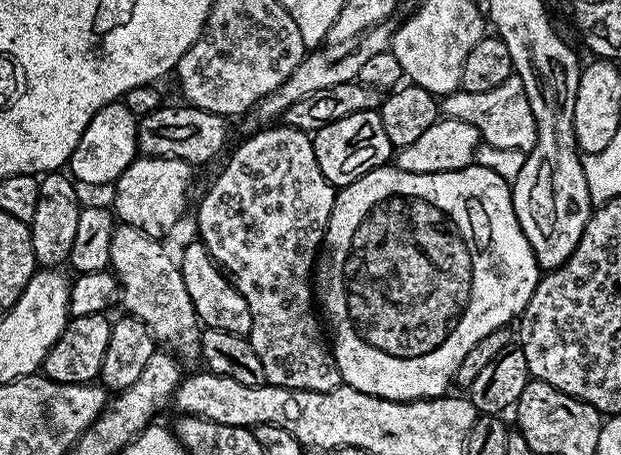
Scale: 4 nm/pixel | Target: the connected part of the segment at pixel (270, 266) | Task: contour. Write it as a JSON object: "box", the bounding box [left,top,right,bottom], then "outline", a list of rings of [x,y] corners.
{"box":[196,126,342,392],"outline":[[[269,126],[251,133],[232,152],[224,172],[216,176],[216,181],[208,188],[208,193],[200,200],[200,209],[196,212],[196,224],[200,227],[199,243],[206,246],[206,250],[212,255],[212,260],[220,265],[221,269],[230,277],[233,286],[246,298],[246,306],[250,306],[252,315],[251,342],[254,346],[254,354],[258,354],[258,362],[262,362],[262,370],[266,370],[266,381],[270,384],[277,384],[279,388],[297,388],[307,392],[329,392],[341,387],[342,381],[340,371],[336,365],[336,358],[332,354],[329,341],[326,339],[325,329],[322,327],[322,320],[312,313],[314,308],[314,265],[318,260],[318,253],[321,251],[324,242],[324,231],[328,229],[330,214],[334,210],[337,189],[322,174],[318,166],[318,158],[314,154],[312,136],[302,130],[294,130],[287,126]]]}

